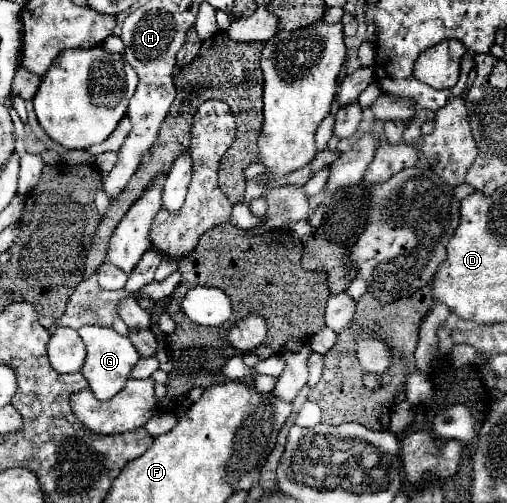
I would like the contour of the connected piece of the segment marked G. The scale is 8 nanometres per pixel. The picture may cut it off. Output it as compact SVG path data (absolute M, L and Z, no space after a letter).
M88 325L88 327L80 327L78 329L82 341L86 343L86 363L82 367L82 375L88 381L92 393L100 399L100 401L108 401L112 399L126 383L128 373L132 371L132 367L136 365L136 361L140 359L138 351L134 349L134 345L130 343L128 337L118 335L112 327L98 327L98 325Z

